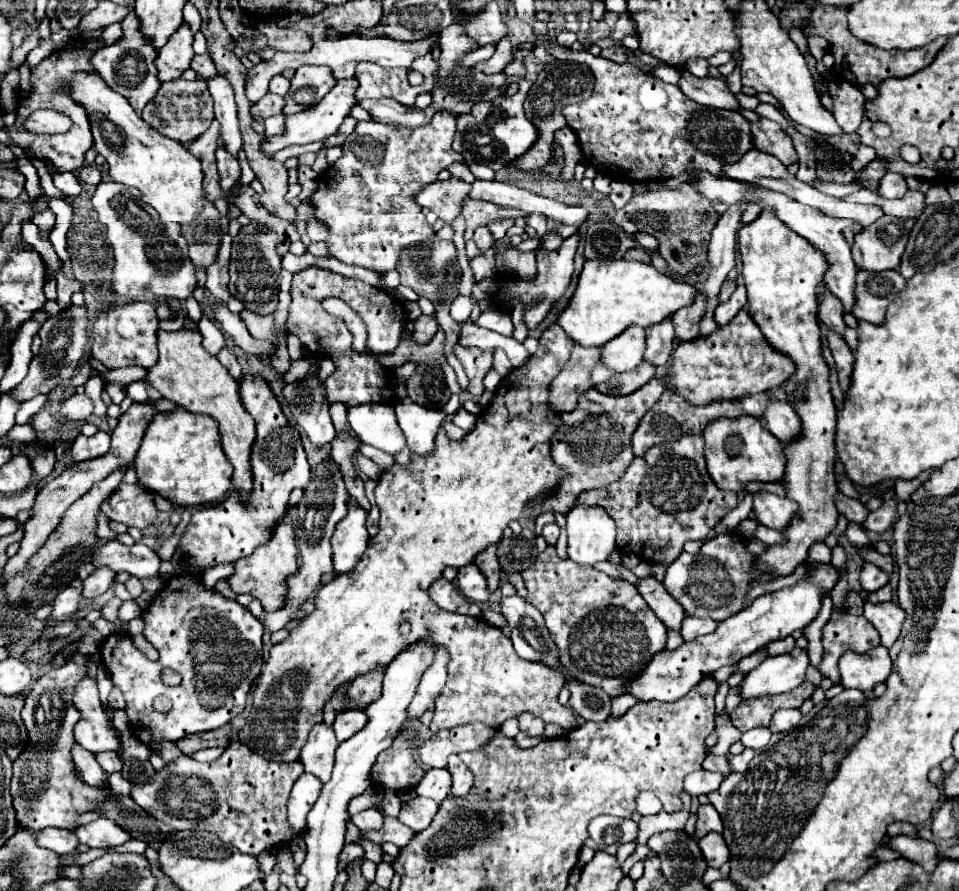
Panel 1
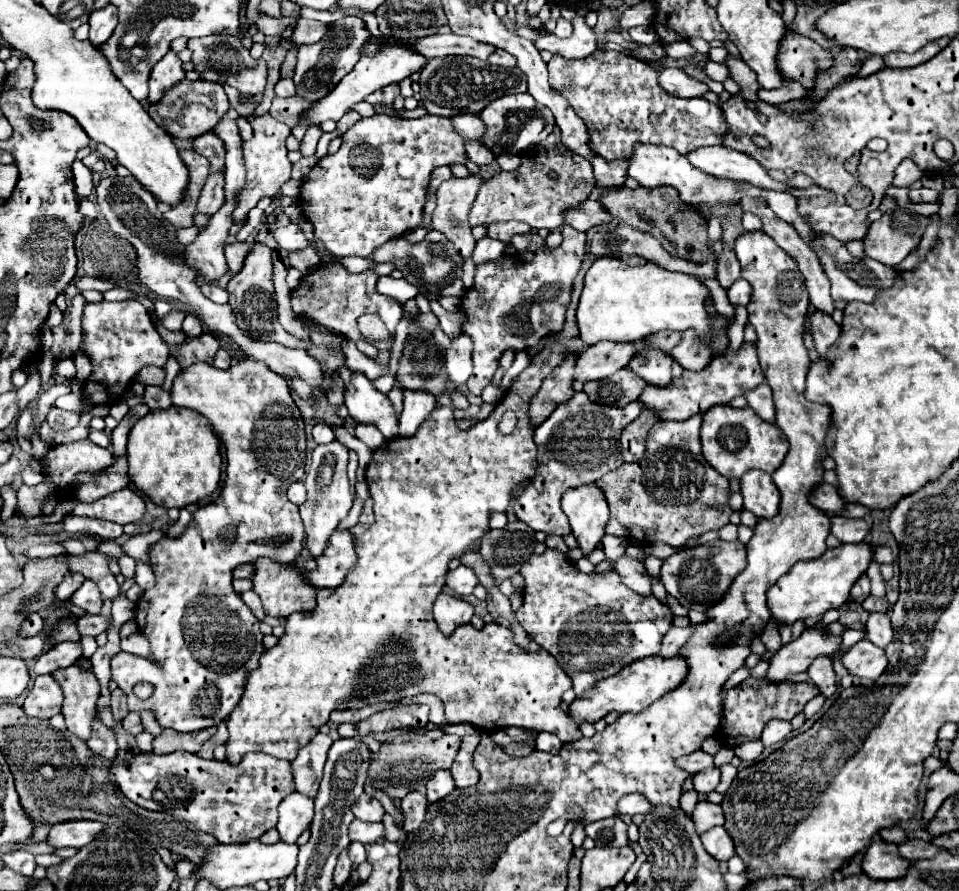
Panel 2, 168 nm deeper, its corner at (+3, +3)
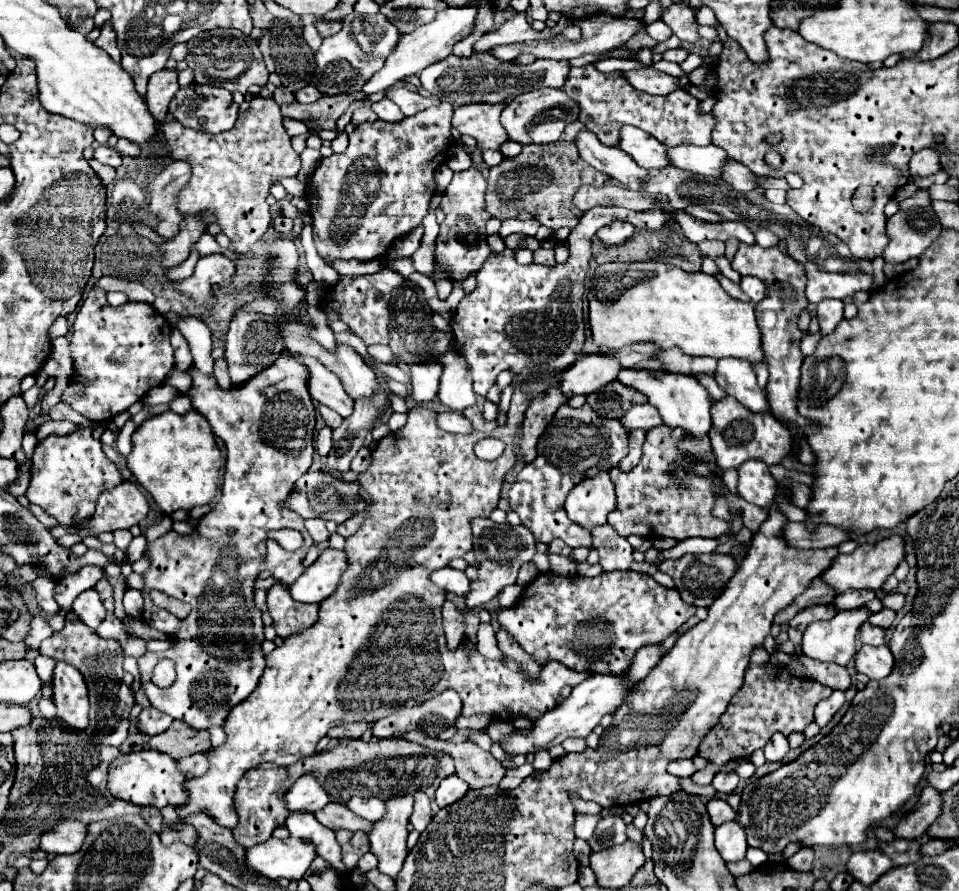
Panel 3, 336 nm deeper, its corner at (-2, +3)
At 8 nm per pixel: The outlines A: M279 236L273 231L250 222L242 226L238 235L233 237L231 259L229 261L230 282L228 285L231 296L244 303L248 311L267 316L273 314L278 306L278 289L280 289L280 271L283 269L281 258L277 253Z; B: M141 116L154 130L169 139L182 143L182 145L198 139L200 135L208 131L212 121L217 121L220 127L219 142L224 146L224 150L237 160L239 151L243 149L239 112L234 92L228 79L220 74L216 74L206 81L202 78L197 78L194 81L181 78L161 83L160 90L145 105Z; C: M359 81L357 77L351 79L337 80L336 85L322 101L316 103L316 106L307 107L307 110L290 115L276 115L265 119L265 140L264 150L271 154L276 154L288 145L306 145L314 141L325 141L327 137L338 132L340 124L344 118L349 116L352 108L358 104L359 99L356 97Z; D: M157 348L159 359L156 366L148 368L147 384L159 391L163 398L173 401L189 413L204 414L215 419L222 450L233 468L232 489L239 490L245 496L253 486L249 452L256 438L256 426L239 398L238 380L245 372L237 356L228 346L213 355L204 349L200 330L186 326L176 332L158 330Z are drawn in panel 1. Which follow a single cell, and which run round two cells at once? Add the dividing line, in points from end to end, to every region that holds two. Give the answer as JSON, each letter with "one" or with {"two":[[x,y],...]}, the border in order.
{"A":"one","B":{"two":[[206,81],[205,83],[212,98],[215,120]]},"C":{"two":[[285,116],[283,133],[267,138]]},"D":{"two":[[217,355],[216,357],[219,362],[237,380]]}}

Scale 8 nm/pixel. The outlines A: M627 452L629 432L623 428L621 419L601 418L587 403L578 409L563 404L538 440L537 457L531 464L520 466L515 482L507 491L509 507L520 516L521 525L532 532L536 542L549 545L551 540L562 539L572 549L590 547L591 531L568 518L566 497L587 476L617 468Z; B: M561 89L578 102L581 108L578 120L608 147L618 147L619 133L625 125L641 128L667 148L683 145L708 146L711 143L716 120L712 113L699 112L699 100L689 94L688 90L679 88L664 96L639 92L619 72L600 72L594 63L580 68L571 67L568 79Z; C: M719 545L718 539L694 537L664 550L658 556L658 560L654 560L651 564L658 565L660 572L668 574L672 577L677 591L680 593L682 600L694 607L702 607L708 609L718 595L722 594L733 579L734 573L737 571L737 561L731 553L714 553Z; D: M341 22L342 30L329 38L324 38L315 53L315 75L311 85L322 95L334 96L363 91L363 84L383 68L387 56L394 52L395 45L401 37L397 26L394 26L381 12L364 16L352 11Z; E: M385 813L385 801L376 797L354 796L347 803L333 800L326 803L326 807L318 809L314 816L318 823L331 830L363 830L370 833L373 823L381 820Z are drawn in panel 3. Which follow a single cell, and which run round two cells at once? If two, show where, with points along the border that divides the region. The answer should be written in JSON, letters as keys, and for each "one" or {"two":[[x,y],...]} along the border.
{"A":"one","B":"one","C":{"two":[[713,552],[686,553],[677,558],[664,559],[658,565]]},"D":"one","E":{"two":[[345,803],[351,811],[373,822]]}}

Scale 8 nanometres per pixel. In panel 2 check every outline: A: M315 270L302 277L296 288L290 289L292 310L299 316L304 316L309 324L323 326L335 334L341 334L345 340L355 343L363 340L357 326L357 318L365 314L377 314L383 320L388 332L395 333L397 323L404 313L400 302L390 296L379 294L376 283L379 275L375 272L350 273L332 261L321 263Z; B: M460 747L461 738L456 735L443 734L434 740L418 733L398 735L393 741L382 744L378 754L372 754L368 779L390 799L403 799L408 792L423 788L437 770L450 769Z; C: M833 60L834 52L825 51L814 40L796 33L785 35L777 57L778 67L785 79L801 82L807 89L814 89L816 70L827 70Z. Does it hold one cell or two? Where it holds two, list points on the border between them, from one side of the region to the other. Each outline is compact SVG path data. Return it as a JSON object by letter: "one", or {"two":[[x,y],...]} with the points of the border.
{"A":"one","B":"one","C":"one"}

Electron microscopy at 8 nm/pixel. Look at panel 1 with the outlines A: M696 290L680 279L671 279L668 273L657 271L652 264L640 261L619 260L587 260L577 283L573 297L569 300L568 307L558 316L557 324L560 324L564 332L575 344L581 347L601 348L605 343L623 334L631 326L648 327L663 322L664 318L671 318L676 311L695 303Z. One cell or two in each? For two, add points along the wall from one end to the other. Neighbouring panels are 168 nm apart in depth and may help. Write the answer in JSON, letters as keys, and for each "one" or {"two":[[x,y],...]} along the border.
{"A":"one"}

